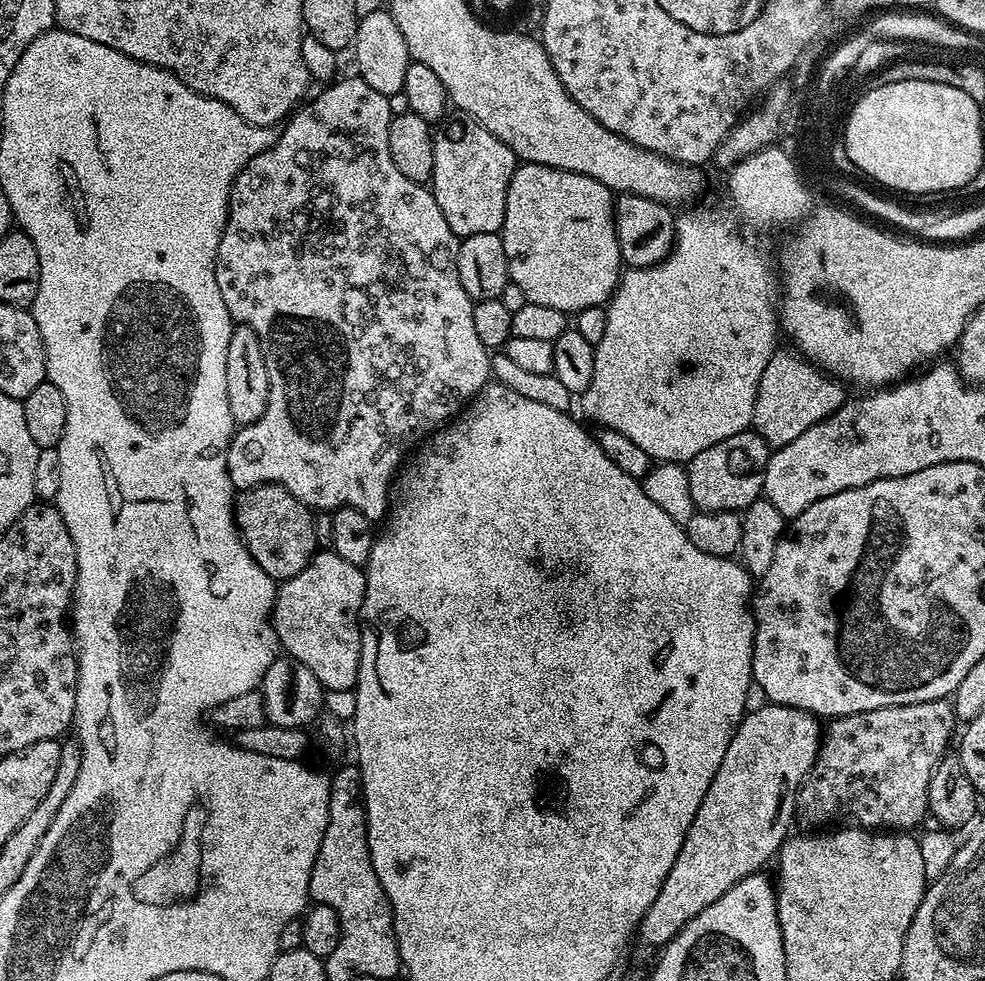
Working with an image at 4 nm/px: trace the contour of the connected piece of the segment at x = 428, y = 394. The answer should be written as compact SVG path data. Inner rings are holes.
M356 74L346 77L345 80L343 78L337 79L335 82L329 83L325 88L328 88L325 92L318 93L316 97L313 95L307 103L297 107L291 113L290 119L283 125L283 128L285 127L284 132L282 128L282 131L276 137L276 141L265 152L255 156L237 174L236 180L232 183L232 193L228 199L228 221L224 227L222 238L218 242L218 254L216 255L218 290L222 294L222 302L226 302L226 310L230 310L233 321L237 325L254 330L258 334L260 343L264 346L264 357L268 363L268 377L270 378L270 394L268 395L268 405L262 414L262 418L258 418L252 424L243 425L233 435L232 444L228 447L228 473L230 474L232 487L236 490L256 488L260 484L280 484L286 490L290 490L290 494L294 494L294 498L298 498L307 508L313 510L319 510L319 508L328 508L327 510L353 508L362 514L366 514L368 520L380 522L385 519L390 503L390 489L405 457L425 437L437 431L445 422L451 421L471 401L472 397L477 396L481 388L489 383L490 352L489 349L482 346L482 342L478 342L478 333L474 330L474 310L472 309L474 301L466 294L466 290L462 290L462 278L458 278L456 255L460 249L460 240L454 234L454 230L450 230L450 226L446 222L446 218L431 191L425 185L418 182L410 182L410 178L405 178L398 171L398 166L394 166L394 158L390 158L388 127L394 115L394 108L388 105L391 104L389 97L378 94L378 90L374 90L374 86L366 86L366 82L361 80L359 75Z

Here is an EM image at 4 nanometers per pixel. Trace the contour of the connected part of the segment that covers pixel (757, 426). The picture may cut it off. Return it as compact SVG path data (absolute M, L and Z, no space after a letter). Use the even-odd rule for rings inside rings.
M795 351L773 352L760 379L756 405L752 415L752 428L772 450L794 442L802 430L810 430L819 420L824 420L845 404L845 385L809 364Z

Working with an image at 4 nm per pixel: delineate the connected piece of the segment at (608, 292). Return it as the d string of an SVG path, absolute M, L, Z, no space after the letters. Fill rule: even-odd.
M521 163L517 167L506 194L502 235L508 259L508 279L522 286L528 303L554 306L554 310L569 314L577 314L587 307L607 305L620 283L622 271L613 203L612 189L586 174L563 172L541 164Z

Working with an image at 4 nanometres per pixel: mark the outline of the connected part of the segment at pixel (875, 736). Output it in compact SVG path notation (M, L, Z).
M947 699L931 700L930 702L918 702L917 704L899 704L898 706L886 706L878 710L870 710L869 712L859 712L858 714L850 714L849 716L838 716L831 721L832 724L827 725L826 731L822 736L822 743L820 745L820 752L816 755L814 766L809 770L807 778L804 783L800 785L800 791L796 797L796 815L795 819L800 820L805 824L805 829L820 830L828 824L831 820L840 820L836 822L852 822L855 821L861 828L869 830L916 830L924 818L929 815L927 790L930 789L931 776L935 772L935 768L940 764L940 761L945 758L949 751L948 743L953 743L954 732L952 736L952 727L958 724L953 705Z

